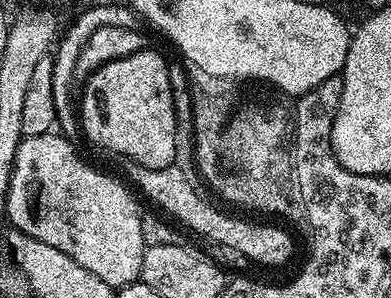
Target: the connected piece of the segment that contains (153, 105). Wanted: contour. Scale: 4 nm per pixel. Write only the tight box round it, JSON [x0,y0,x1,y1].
[78,49,176,169]

